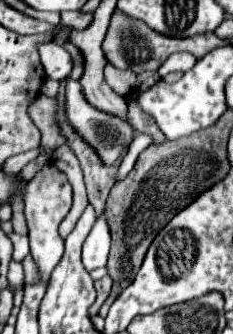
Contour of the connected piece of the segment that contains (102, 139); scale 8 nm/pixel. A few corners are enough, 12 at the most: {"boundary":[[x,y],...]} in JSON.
{"boundary":[[67,78],[67,116],[113,164],[133,128],[89,108],[79,80]]}

